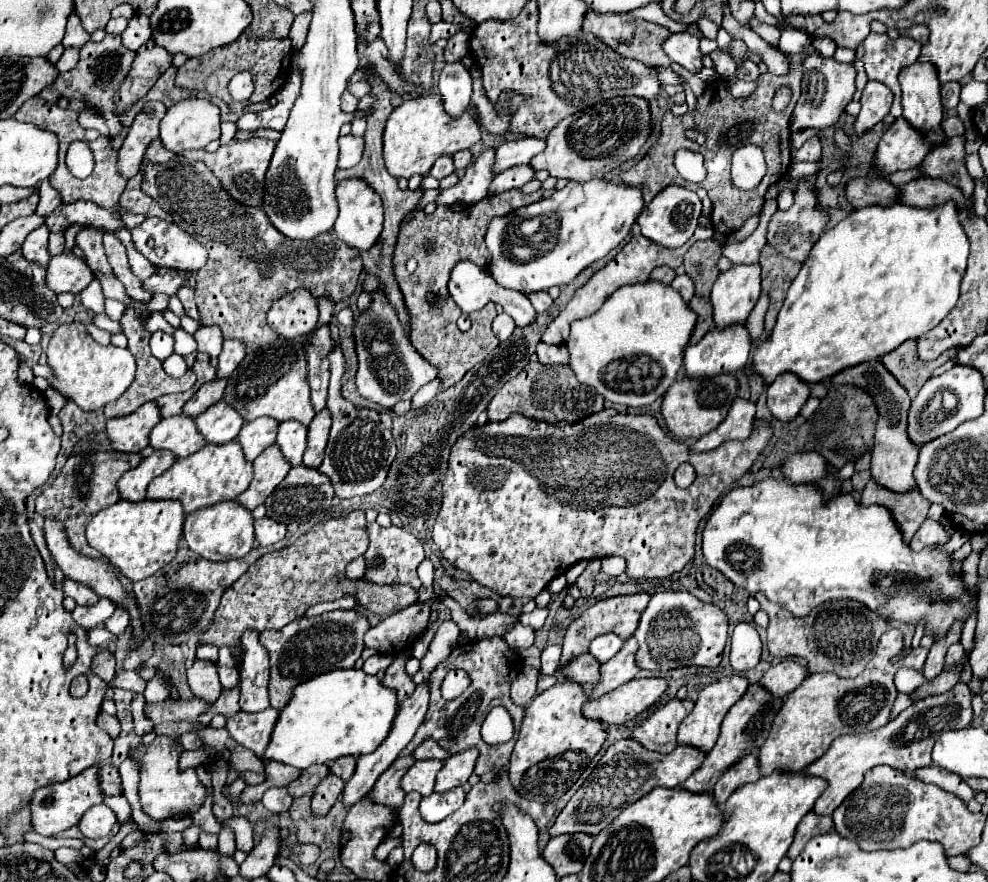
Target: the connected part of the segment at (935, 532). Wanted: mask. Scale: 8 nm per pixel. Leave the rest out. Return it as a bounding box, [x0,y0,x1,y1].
[910,519,950,551]

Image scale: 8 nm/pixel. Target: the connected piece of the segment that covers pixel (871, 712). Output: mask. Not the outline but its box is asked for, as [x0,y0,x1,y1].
[760,629,928,775]

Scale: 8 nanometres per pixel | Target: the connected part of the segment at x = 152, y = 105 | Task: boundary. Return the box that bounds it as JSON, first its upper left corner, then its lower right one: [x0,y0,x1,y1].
[118,101,166,177]

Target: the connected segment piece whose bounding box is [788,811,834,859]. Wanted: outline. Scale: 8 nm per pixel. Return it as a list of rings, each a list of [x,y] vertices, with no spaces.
[[[814,811],[806,813],[804,819],[800,821],[798,829],[796,829],[794,843],[792,843],[790,849],[788,849],[788,857],[790,857],[790,859],[796,859],[812,837],[824,835],[824,833],[828,833],[832,827],[834,827],[834,823],[832,823],[832,817],[830,817],[830,815],[818,815],[818,813],[814,813]]]

